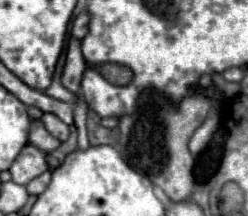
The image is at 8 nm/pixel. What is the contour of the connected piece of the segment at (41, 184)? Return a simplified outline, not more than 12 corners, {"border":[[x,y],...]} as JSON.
{"border":[[50,172],[26,184],[30,194],[42,194],[50,182]]}

